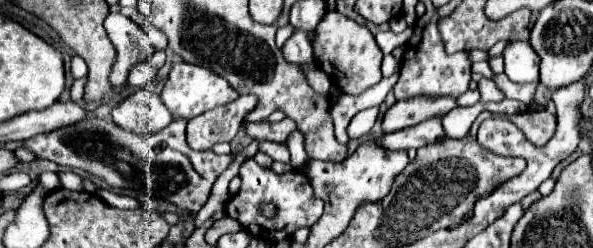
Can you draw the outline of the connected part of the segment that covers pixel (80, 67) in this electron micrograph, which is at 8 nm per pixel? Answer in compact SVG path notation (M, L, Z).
M77 54L71 58L71 76L73 76L73 80L79 80L79 78L87 76L87 64L85 64L85 60L83 60L81 56L77 56Z

